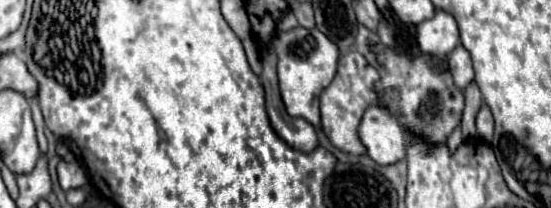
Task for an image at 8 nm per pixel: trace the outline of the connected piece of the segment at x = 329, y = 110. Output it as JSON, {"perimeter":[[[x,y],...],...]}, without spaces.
{"perimeter":[[[347,52],[339,58],[337,74],[333,82],[321,92],[319,108],[321,108],[321,128],[329,142],[349,154],[365,154],[361,142],[357,142],[357,122],[367,106],[373,104],[373,94],[369,94],[369,86],[373,86],[373,78],[377,78],[377,70],[359,54]]]}

